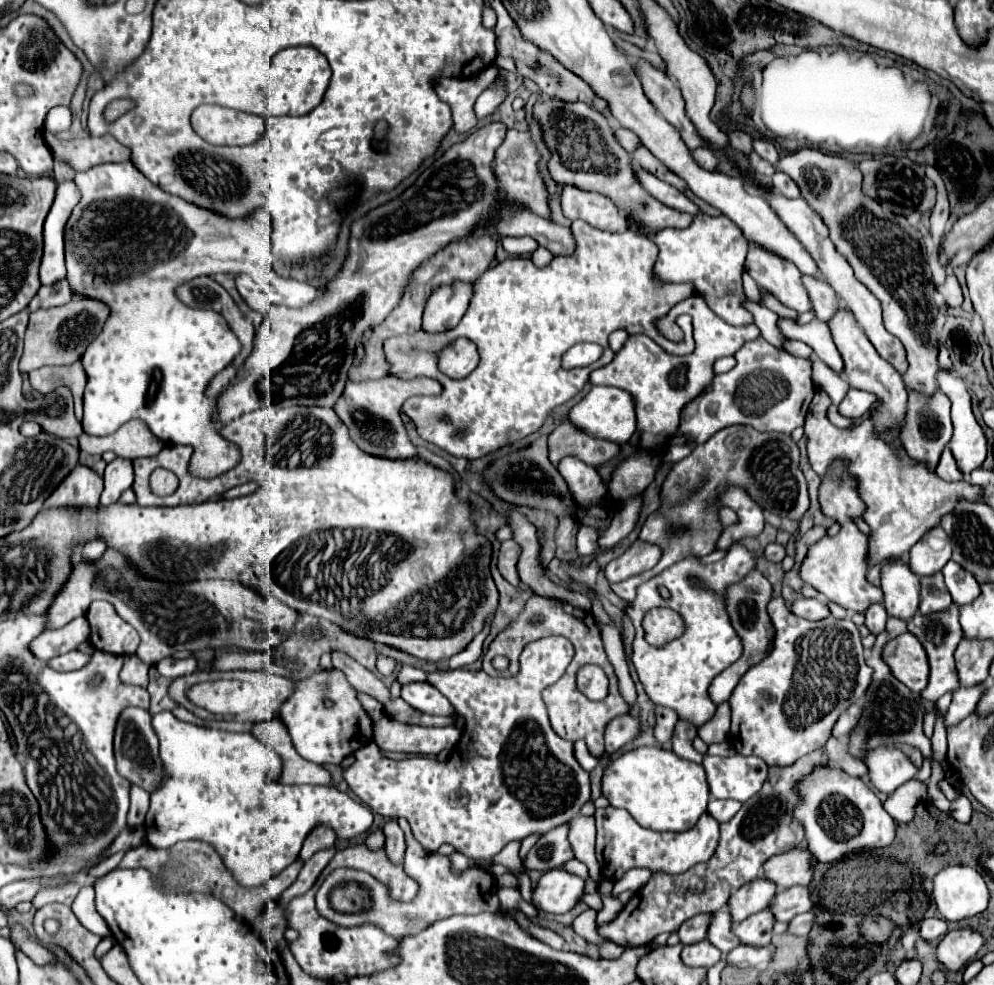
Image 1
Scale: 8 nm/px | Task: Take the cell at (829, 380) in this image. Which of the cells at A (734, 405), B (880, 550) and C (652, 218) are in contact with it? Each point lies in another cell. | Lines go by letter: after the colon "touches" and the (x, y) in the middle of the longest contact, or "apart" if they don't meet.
A: touches (811, 374)
B: touches (826, 393)
C: apart

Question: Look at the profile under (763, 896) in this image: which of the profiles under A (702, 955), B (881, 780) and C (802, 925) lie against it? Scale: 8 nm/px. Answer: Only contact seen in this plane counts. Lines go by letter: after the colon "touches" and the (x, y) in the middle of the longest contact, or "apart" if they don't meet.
A: apart
B: apart
C: apart

